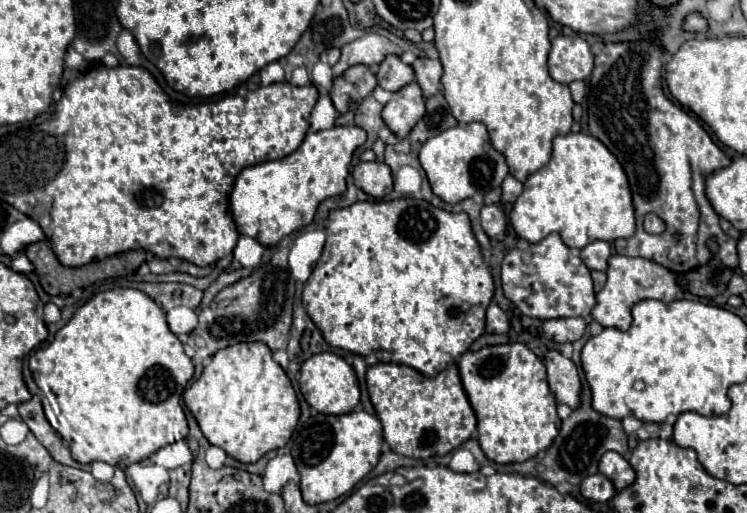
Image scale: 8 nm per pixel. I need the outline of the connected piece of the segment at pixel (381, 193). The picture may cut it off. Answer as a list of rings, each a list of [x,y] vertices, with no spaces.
[[[359,163],[353,169],[353,179],[355,187],[367,191],[371,197],[385,197],[393,189],[393,175],[391,169],[385,163]]]

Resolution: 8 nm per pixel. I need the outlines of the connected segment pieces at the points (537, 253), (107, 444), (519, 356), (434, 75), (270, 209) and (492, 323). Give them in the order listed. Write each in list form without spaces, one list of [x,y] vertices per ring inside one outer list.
[[[551,233],[535,245],[519,245],[509,251],[501,265],[503,291],[509,301],[517,305],[523,315],[537,319],[555,319],[555,317],[583,317],[591,315],[595,305],[593,279],[587,265],[579,255],[573,255],[571,249],[563,243],[557,233]]]
[[[115,287],[103,293],[97,293],[95,297],[91,297],[83,307],[79,307],[73,315],[73,319],[55,333],[55,339],[51,345],[41,347],[32,353],[29,357],[29,367],[33,378],[39,389],[42,391],[42,406],[45,416],[51,426],[64,438],[71,449],[71,457],[83,465],[89,465],[93,461],[105,461],[113,467],[129,467],[131,463],[137,463],[153,453],[157,453],[161,447],[181,441],[187,437],[187,419],[181,407],[181,395],[185,391],[185,385],[189,383],[189,379],[193,377],[193,363],[191,359],[185,355],[183,343],[169,331],[167,321],[165,321],[165,311],[151,299],[147,297],[143,291],[137,289],[123,289],[123,287]]]
[[[521,343],[509,345],[491,345],[483,347],[477,353],[467,351],[459,361],[459,373],[469,397],[471,407],[477,415],[477,431],[479,431],[479,445],[487,459],[495,463],[523,463],[535,457],[539,451],[545,451],[553,439],[559,435],[561,419],[557,415],[557,401],[547,385],[547,371],[541,359]]]
[[[415,59],[413,63],[413,71],[415,71],[415,81],[419,83],[419,87],[423,89],[423,97],[433,97],[435,93],[441,91],[441,75],[443,75],[443,67],[439,59]]]
[[[355,125],[331,127],[307,133],[299,149],[283,159],[245,167],[237,175],[231,193],[231,213],[239,235],[253,237],[263,247],[275,247],[283,237],[309,225],[323,199],[345,193],[353,151],[365,139],[363,129]]]
[[[493,301],[487,309],[487,333],[507,333],[507,331],[509,331],[507,315]]]

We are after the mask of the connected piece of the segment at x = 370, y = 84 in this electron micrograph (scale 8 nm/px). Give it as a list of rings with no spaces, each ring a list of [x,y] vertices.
[[[353,65],[343,75],[333,79],[331,99],[339,113],[347,113],[351,103],[363,101],[377,87],[377,77],[367,65]]]

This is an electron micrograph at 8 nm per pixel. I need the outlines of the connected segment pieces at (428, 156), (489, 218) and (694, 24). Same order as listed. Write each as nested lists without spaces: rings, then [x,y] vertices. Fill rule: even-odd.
[[[469,123],[463,127],[457,125],[427,139],[419,151],[419,163],[433,193],[445,203],[459,203],[475,193],[489,193],[491,189],[499,187],[509,173],[505,157],[491,147],[483,123]]]
[[[501,203],[483,205],[483,209],[481,209],[481,225],[483,225],[483,231],[491,239],[503,241],[505,239],[505,229],[507,229],[507,217],[505,217],[503,205]]]
[[[693,13],[685,19],[685,29],[695,31],[695,33],[705,33],[707,31],[707,21],[699,13]]]

